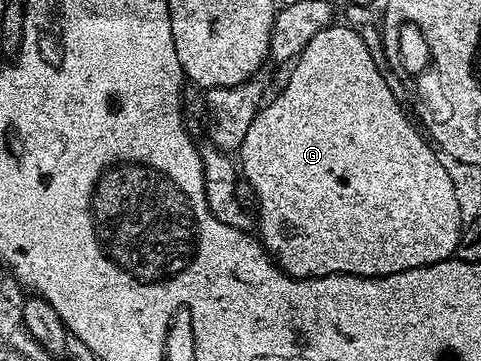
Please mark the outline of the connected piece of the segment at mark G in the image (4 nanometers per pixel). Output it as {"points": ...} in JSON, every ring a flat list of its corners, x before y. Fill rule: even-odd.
{"points":[[335,22,330,27,320,30,320,34,316,34,316,38,312,38,312,42,304,46,302,55,297,57,294,66,290,77,286,80,286,85,279,90,278,97,271,104,270,101,263,103,252,118,252,126,248,126,248,134,236,153,240,161,241,175,252,184,252,188,258,195,257,235,265,245,266,251,274,257,278,267,289,276,298,279,335,275,378,277,451,259,459,244,459,234,464,227,454,186,431,141,423,135,415,121,414,125,406,117,407,109,392,96,392,91,388,90,388,85,384,82,385,75,376,70,376,65,372,62,371,55,368,54,368,49,359,35,345,23]]}

